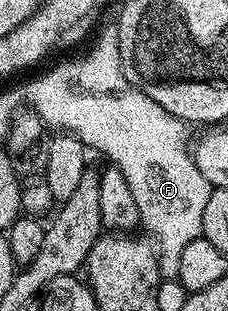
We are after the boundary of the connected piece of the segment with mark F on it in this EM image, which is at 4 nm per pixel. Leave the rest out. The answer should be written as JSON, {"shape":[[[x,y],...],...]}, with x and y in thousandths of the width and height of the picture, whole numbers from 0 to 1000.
{"shape":[[[482,74],[425,96],[412,148],[364,183],[325,183],[311,196],[272,196],[224,215],[206,235],[171,241],[154,260],[114,273],[114,312],[127,347],[184,373],[206,405],[237,421],[320,428],[360,450],[360,463],[399,482],[434,479],[456,502],[482,505],[478,527],[513,537],[561,576],[579,627],[596,637],[596,666],[614,666],[618,733],[667,765],[693,804],[693,871],[715,894],[776,894],[789,871],[789,817],[842,768],[886,759],[895,662],[912,656],[925,595],[877,556],[877,537],[851,521],[838,469],[816,469],[833,428],[820,392],[746,373],[702,331],[649,309],[636,286],[596,283],[592,264],[548,248],[531,215],[518,84]]]}

